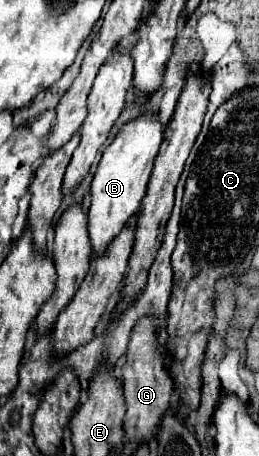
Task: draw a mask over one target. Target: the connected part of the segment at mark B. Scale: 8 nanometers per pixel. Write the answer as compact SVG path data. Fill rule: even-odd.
M158 115L140 117L122 127L110 147L106 147L98 169L92 179L90 211L88 211L88 235L92 245L92 257L104 255L108 245L120 235L128 221L138 213L146 195L146 185L154 167L156 153L164 139L164 127Z

